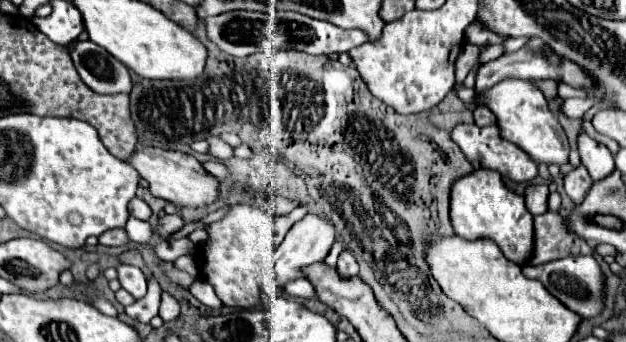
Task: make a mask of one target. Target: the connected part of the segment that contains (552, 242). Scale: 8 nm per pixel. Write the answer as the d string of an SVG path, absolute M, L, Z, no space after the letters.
M547 212L533 218L535 244L529 258L531 266L539 266L563 256L585 256L593 254L591 246L583 240L577 240L573 232L567 232L563 218L557 212Z

